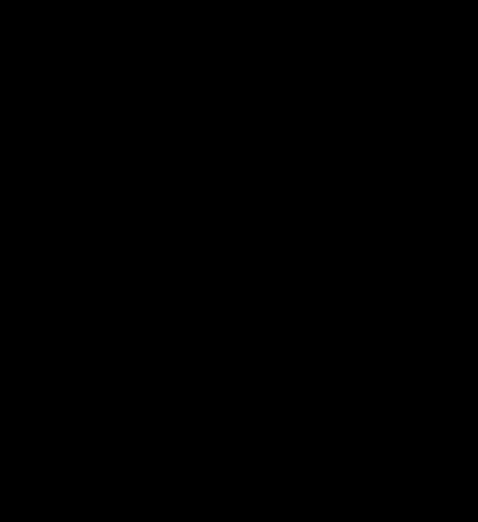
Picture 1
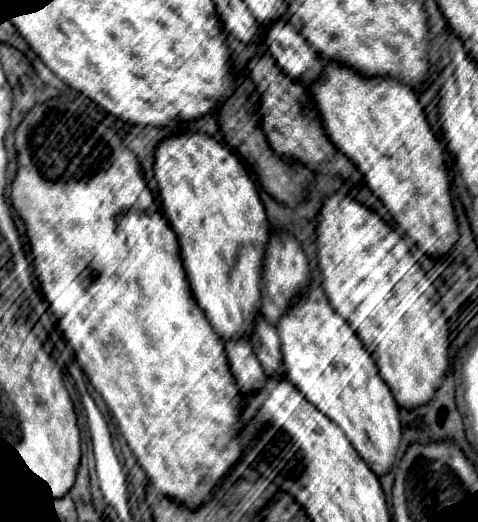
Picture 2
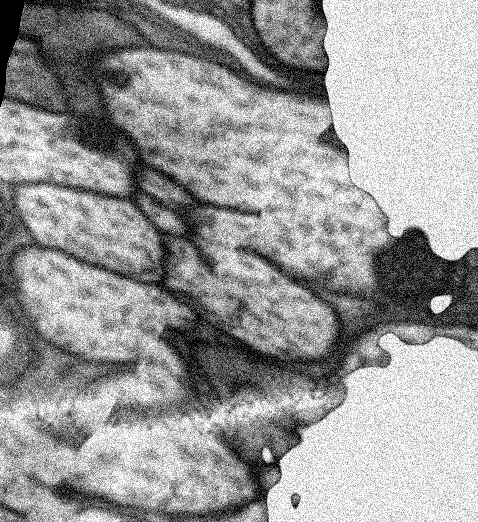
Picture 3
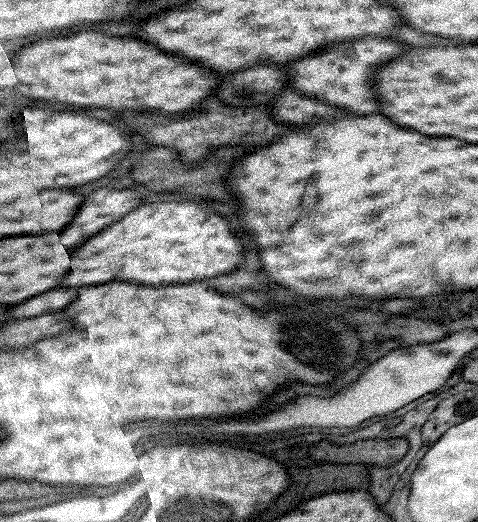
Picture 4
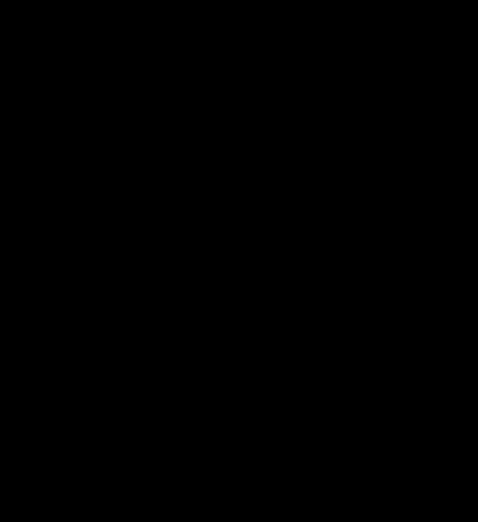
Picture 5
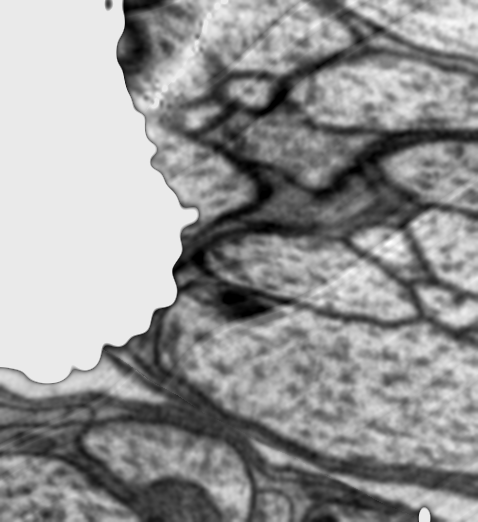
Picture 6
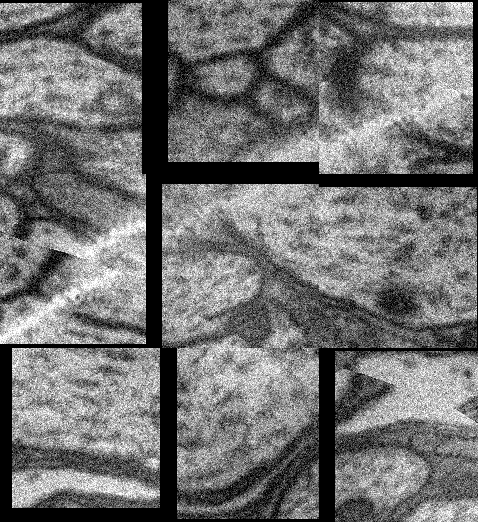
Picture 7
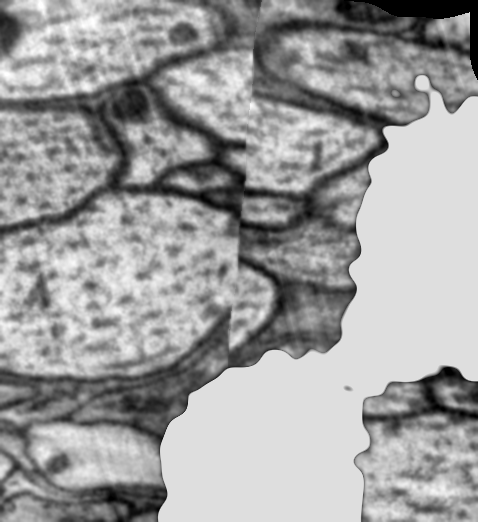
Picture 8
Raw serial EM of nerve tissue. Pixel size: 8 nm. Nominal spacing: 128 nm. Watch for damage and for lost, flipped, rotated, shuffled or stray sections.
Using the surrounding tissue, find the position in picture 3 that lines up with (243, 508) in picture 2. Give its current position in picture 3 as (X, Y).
(94, 82)

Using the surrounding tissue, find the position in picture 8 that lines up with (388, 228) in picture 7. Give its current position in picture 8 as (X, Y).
(78, 287)

